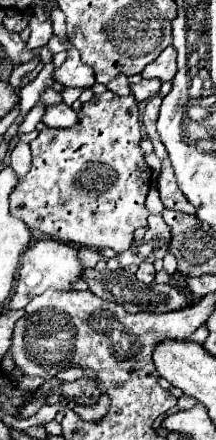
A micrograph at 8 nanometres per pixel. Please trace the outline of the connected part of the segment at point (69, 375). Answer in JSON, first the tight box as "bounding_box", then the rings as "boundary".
{"bounding_box":[56,368,96,382],"boundary":[[[68,368],[60,371],[56,377],[63,380],[72,382],[74,380],[80,379],[84,376],[96,379],[96,372],[93,370],[83,370],[82,368]]]}

